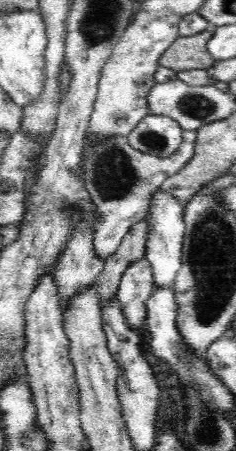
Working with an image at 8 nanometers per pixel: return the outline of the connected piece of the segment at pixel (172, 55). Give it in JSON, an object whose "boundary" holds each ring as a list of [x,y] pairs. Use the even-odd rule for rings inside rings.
{"boundary":[[[210,24],[204,32],[199,32],[194,36],[179,36],[160,57],[160,66],[177,70],[177,72],[192,70],[192,68],[204,70],[212,68],[217,60],[208,53],[206,44],[211,36],[214,36],[216,28],[215,24]]]}

